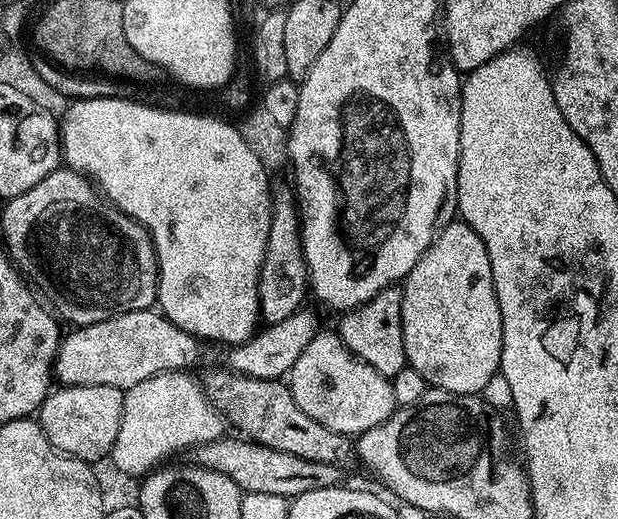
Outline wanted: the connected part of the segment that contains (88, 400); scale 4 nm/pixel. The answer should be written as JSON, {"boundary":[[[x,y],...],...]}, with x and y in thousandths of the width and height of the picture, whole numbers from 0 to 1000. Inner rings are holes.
{"boundary":[[[100,742],[76,757],[74,767],[68,771],[68,786],[58,798],[58,809],[66,819],[71,838],[87,855],[95,873],[157,892],[163,881],[176,882],[181,861],[188,854],[197,805],[199,763],[199,751],[173,742]]]}

